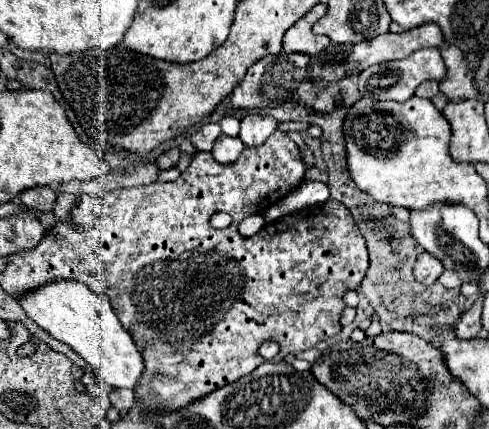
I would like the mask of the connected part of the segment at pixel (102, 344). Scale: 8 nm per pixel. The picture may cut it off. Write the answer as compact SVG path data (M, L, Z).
M48 281L48 285L32 289L32 293L16 299L38 327L64 341L80 357L84 357L102 383L128 389L136 387L144 369L144 361L132 337L118 321L108 297L96 295L80 281Z

